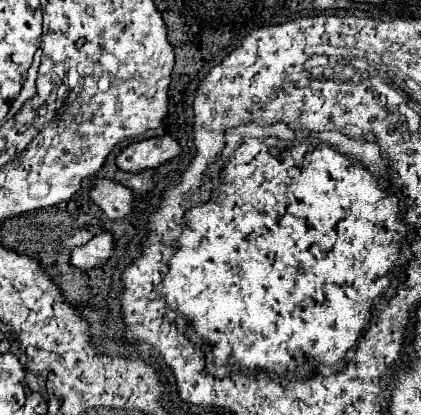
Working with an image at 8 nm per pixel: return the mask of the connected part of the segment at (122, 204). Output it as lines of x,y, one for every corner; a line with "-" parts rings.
97,178
89,192
89,198
107,214
111,220
127,216
133,208
131,190
111,178

